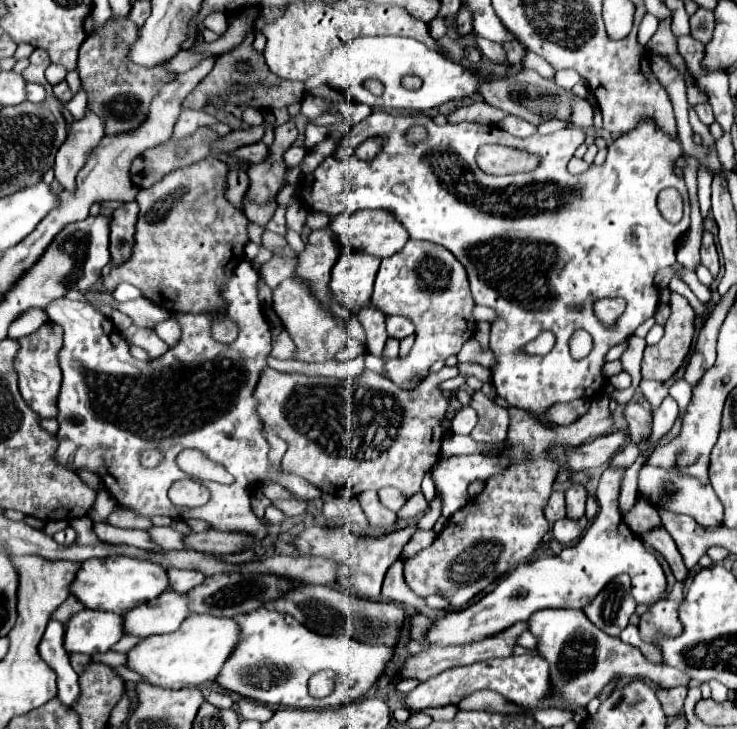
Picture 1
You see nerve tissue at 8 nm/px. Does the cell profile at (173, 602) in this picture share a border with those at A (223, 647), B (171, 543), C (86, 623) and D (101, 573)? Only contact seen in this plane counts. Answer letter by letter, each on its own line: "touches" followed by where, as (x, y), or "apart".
A: touches (169, 632)
B: apart
C: touches (121, 625)
D: touches (143, 602)

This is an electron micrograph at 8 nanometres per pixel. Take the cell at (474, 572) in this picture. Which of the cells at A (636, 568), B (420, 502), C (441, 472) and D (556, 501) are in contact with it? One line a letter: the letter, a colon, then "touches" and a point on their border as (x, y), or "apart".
A: touches (516, 566)
B: apart
C: touches (505, 468)
D: touches (544, 507)

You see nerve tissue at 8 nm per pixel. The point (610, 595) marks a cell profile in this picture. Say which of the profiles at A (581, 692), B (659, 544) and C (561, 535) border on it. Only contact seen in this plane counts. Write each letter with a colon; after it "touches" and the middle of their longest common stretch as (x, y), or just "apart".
A: touches (598, 627)
B: apart
C: apart

